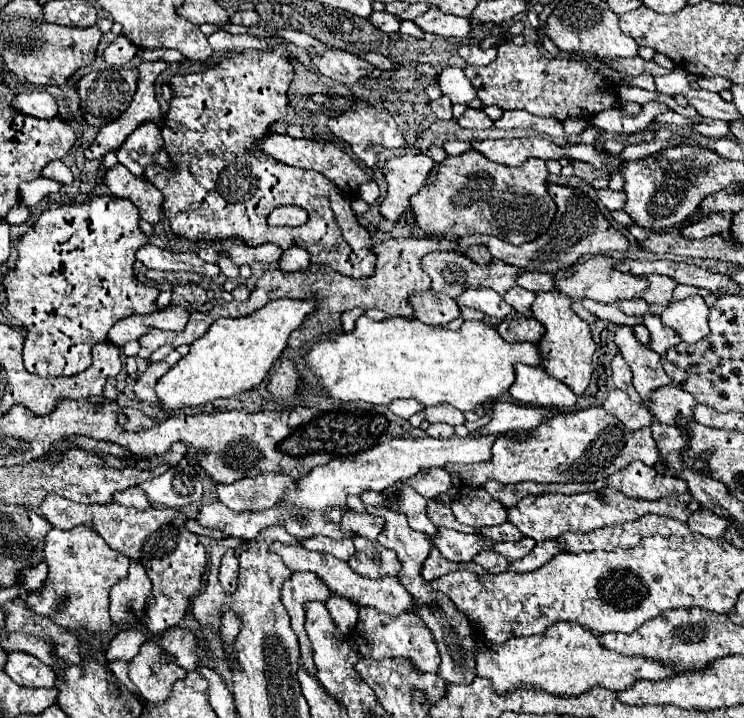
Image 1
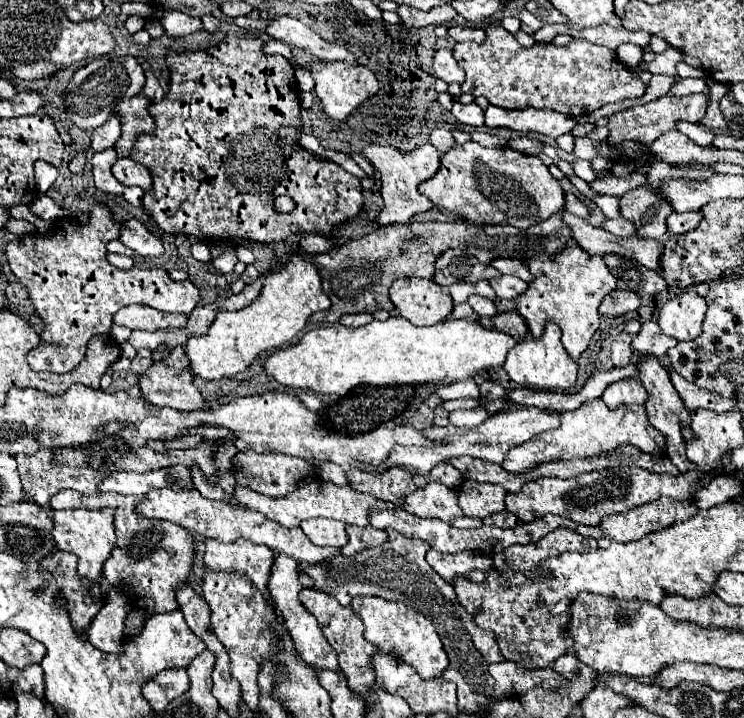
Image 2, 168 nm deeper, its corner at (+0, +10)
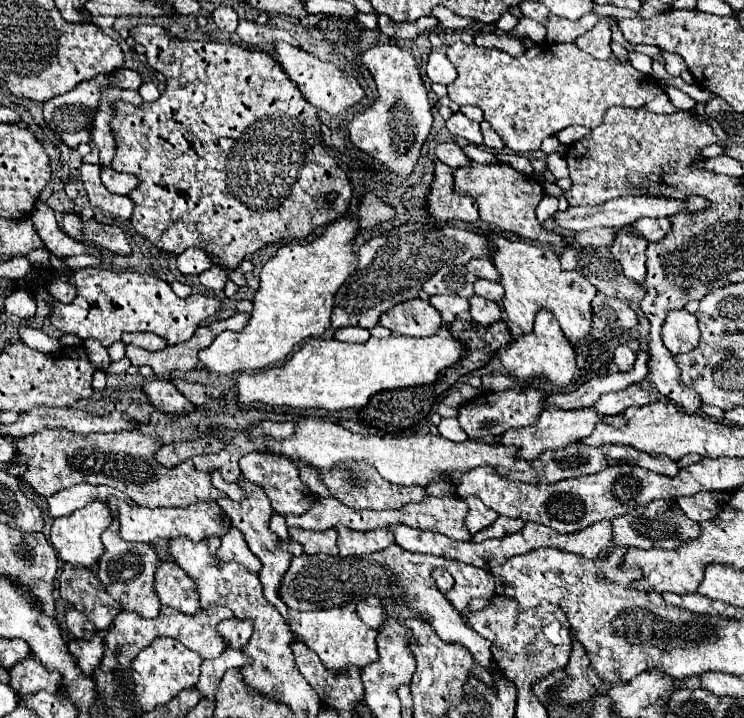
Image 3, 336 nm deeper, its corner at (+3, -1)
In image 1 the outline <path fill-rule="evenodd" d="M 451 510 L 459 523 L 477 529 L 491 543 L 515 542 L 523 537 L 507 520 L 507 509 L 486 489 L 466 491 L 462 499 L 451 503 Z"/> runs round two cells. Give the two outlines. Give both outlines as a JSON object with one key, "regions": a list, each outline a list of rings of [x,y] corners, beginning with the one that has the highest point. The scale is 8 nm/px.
{"regions":[[[[483,488],[466,491],[462,499],[451,503],[451,510],[459,523],[477,530],[503,525],[507,520],[507,509]]],[[[508,520],[503,525],[481,527],[478,532],[482,533],[482,536],[490,540],[491,543],[515,542],[520,541],[523,537],[518,528]]]]}

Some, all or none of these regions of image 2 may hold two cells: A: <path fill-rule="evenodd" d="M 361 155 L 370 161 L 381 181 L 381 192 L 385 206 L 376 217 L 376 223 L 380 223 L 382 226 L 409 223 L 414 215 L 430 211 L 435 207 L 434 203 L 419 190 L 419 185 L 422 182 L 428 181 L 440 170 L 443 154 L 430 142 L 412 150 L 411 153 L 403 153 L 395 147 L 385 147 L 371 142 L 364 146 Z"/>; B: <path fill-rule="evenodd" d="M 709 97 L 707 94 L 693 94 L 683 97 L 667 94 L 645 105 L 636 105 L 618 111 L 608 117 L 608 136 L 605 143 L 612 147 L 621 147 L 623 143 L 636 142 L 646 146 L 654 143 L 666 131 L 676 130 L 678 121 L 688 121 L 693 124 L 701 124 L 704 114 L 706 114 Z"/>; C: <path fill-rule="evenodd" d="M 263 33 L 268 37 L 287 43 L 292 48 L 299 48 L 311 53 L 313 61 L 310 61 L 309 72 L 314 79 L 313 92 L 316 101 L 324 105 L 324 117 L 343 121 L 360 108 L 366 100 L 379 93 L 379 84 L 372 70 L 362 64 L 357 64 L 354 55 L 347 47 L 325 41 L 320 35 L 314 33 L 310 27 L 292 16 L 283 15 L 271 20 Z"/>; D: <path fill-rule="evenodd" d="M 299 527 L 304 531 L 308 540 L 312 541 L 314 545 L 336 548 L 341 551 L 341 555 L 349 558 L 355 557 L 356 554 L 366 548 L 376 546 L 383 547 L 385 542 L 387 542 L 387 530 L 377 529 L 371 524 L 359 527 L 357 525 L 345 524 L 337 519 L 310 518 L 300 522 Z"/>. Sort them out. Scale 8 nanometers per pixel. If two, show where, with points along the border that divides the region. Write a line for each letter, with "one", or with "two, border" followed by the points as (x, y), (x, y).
A: one
B: one
C: two, border (313, 58), (316, 57), (330, 61), (345, 60), (356, 64)
D: two, border (346, 524), (344, 527), (347, 534), (347, 542), (339, 550)

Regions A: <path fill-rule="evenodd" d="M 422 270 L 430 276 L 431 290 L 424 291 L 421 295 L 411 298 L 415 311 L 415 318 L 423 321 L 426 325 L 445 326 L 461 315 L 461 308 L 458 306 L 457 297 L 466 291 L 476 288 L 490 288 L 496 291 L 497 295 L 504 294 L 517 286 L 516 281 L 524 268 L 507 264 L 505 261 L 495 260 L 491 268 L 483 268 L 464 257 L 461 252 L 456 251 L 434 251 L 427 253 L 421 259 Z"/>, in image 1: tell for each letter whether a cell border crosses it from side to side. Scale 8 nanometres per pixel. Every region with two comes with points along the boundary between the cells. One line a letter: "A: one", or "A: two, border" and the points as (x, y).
A: two, border (430, 290), (443, 293), (454, 300)

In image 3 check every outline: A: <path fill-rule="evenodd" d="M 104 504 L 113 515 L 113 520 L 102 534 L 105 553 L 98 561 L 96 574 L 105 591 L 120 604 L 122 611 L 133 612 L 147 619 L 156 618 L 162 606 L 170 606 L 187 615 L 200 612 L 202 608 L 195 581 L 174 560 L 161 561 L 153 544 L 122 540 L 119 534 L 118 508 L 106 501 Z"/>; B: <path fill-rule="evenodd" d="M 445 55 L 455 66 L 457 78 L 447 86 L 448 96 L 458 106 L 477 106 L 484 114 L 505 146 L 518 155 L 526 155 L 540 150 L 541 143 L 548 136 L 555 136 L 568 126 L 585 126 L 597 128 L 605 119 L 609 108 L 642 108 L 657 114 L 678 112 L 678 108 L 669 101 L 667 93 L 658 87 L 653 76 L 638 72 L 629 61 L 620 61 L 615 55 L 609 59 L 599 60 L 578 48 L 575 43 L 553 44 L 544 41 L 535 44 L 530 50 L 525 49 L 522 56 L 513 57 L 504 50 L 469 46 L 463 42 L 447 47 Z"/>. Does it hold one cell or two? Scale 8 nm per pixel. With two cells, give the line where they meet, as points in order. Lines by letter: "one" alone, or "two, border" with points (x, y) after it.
A: two, border (162, 561), (156, 567), (154, 574), (154, 590), (162, 605)
B: one

